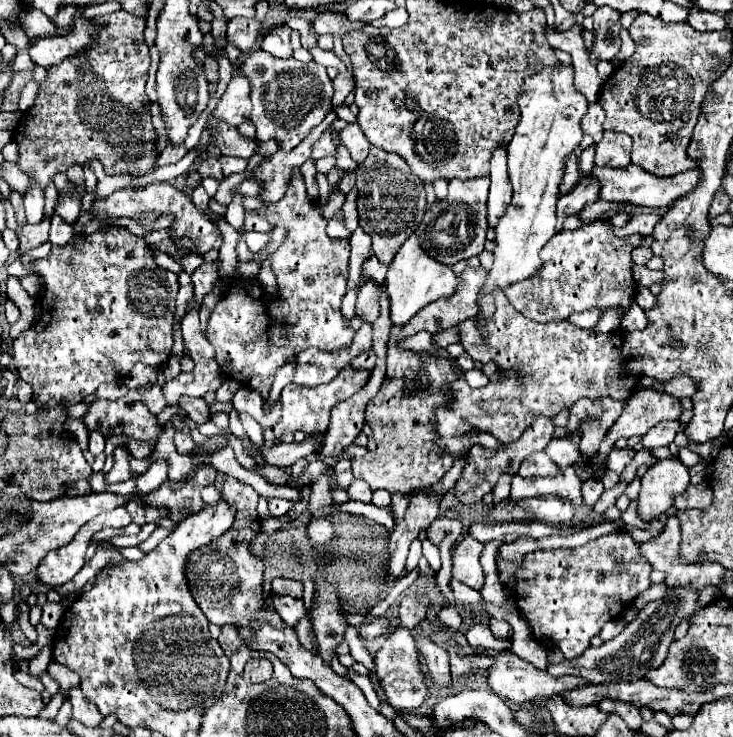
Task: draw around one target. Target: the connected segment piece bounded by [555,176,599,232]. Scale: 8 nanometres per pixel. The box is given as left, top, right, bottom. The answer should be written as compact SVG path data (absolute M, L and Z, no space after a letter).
M583 176L575 188L563 196L559 196L557 200L557 226L555 230L557 232L563 232L563 220L567 216L577 216L581 214L581 210L589 204L593 204L593 200L597 198L597 192L599 192L599 186L593 178L587 178Z

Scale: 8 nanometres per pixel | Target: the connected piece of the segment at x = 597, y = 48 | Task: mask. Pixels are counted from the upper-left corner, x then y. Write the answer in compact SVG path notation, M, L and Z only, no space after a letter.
M601 6L595 10L595 14L593 14L595 40L593 40L593 48L589 52L597 60L611 60L619 52L619 46L621 46L619 16L621 16L621 12L615 8Z

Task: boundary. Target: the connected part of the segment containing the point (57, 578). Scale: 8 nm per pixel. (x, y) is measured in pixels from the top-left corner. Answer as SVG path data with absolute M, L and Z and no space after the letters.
M89 522L75 534L75 538L67 546L51 550L37 566L39 582L43 582L45 586L51 586L51 588L57 588L57 586L67 584L69 580L73 580L73 576L81 570L81 566L85 562L85 552L87 552L87 546L89 546L93 534L103 528L105 528L105 524Z

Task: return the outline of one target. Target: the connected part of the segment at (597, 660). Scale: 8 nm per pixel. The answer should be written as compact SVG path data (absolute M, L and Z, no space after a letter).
M677 586L667 590L667 594L661 600L649 602L637 618L625 626L625 630L609 640L603 642L601 648L587 648L587 652L575 660L563 660L559 664L549 664L547 672L553 676L559 674L573 674L585 678L589 684L603 684L603 682L619 682L619 680L637 680L645 678L651 670L659 668L669 652L669 646L673 642L673 630L683 620L691 618L697 610L699 602L699 590L693 586Z

